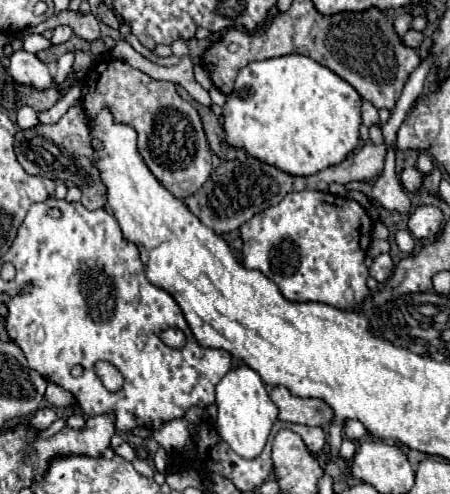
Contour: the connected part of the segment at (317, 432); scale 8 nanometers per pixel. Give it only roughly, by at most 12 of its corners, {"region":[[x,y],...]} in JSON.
{"region":[[281,422],[273,424],[271,436],[281,428],[301,434],[313,454],[321,452],[327,434],[321,426]]}

